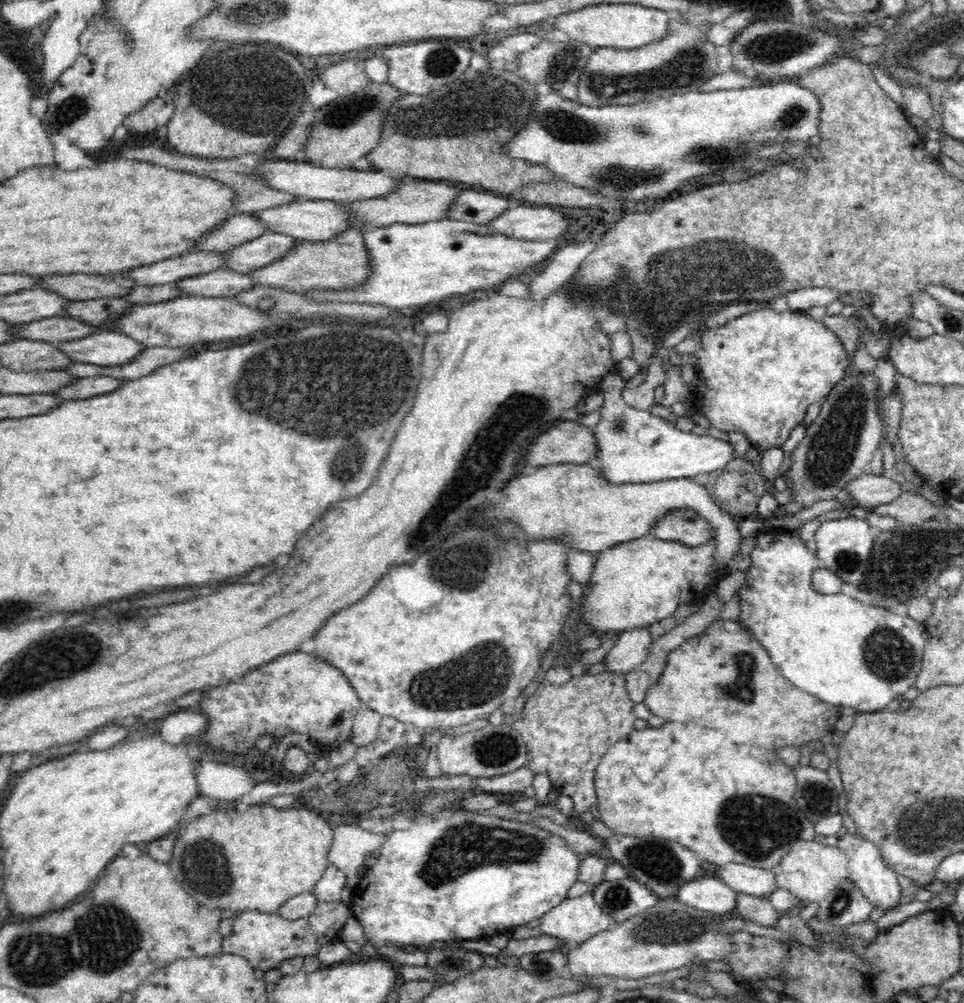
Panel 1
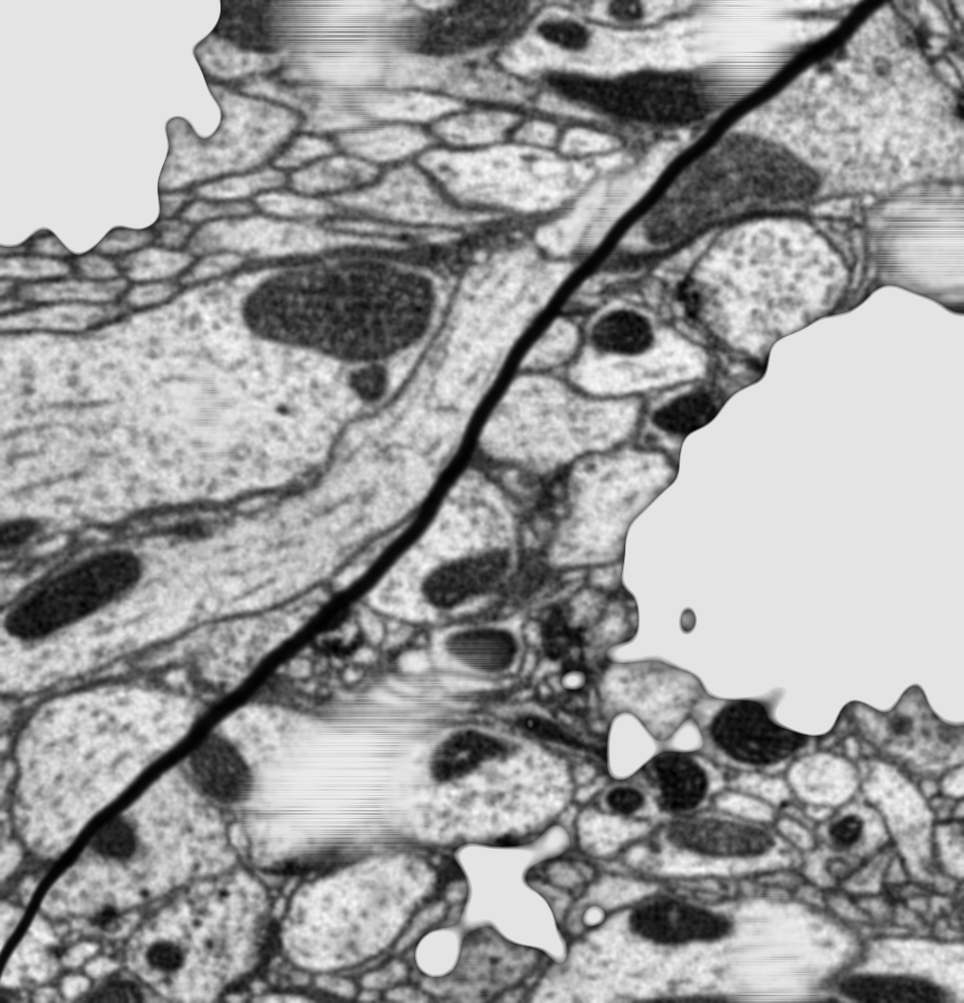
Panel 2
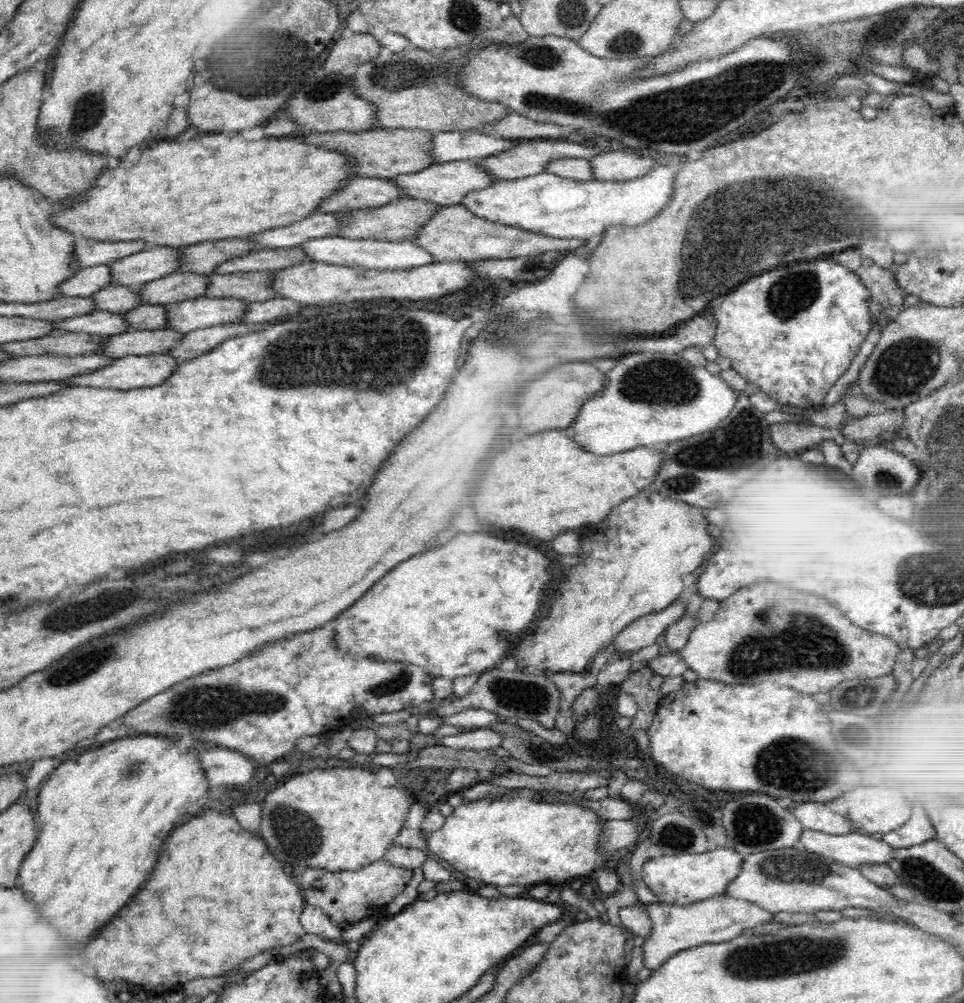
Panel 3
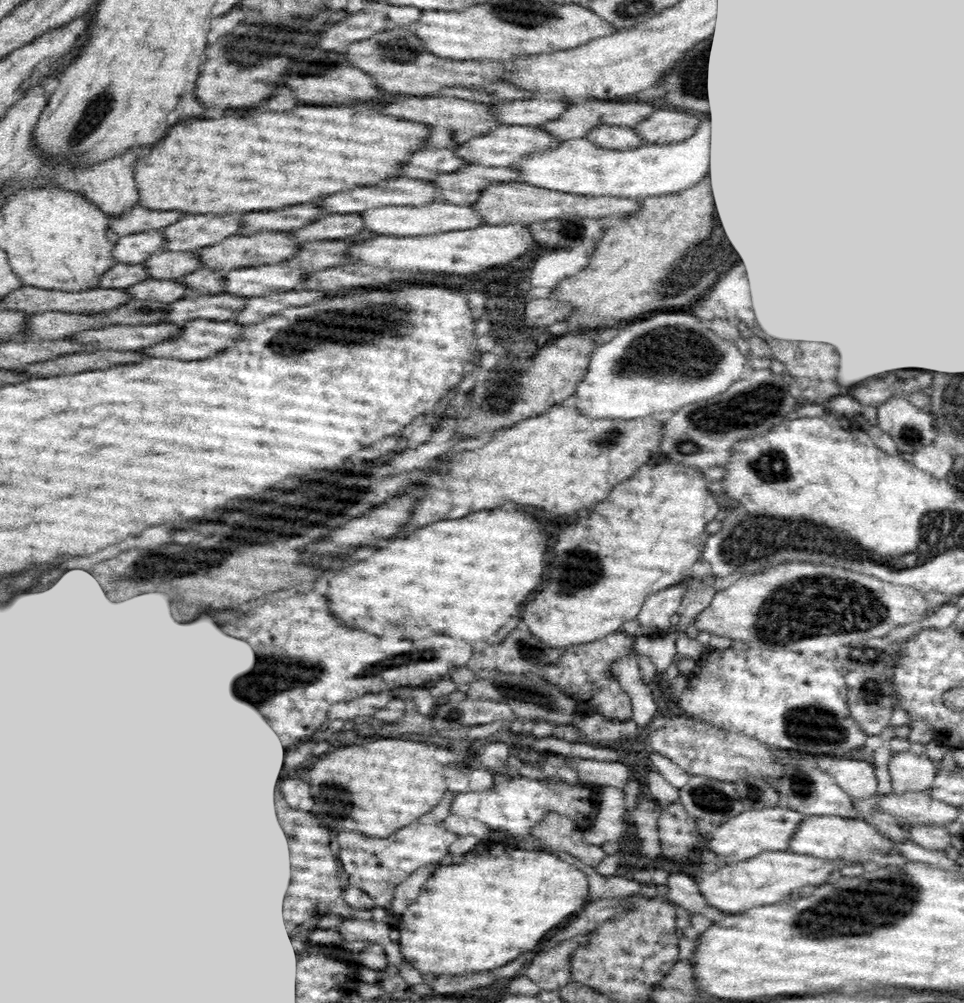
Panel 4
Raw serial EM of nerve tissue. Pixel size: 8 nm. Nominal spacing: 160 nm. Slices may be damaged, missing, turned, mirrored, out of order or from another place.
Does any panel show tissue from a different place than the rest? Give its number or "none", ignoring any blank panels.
none

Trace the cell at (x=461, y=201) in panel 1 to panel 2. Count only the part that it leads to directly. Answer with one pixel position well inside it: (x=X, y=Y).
(x=538, y=132)

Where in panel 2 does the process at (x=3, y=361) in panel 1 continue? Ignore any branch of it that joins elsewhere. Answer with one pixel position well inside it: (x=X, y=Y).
(x=96, y=266)

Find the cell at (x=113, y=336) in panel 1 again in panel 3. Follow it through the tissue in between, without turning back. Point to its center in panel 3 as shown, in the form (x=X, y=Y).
(x=199, y=313)

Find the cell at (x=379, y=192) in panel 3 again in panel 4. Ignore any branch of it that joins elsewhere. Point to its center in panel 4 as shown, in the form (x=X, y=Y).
(x=427, y=163)

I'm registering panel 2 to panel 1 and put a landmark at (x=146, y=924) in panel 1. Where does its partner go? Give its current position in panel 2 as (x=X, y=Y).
(x=151, y=818)

